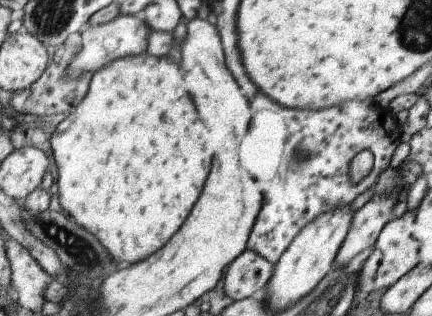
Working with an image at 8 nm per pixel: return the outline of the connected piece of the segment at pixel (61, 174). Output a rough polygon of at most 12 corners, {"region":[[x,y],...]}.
{"region":[[180,64],[90,74],[49,138],[60,208],[119,268],[210,168]]}

